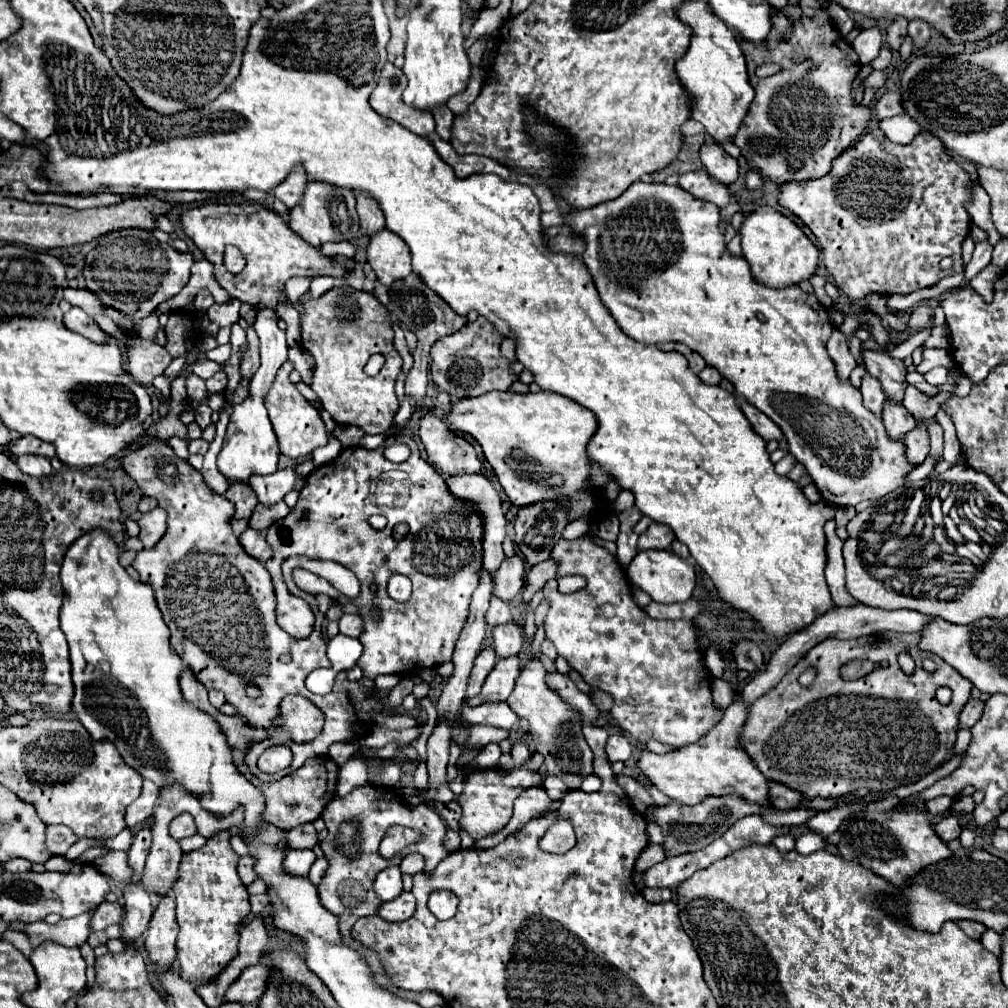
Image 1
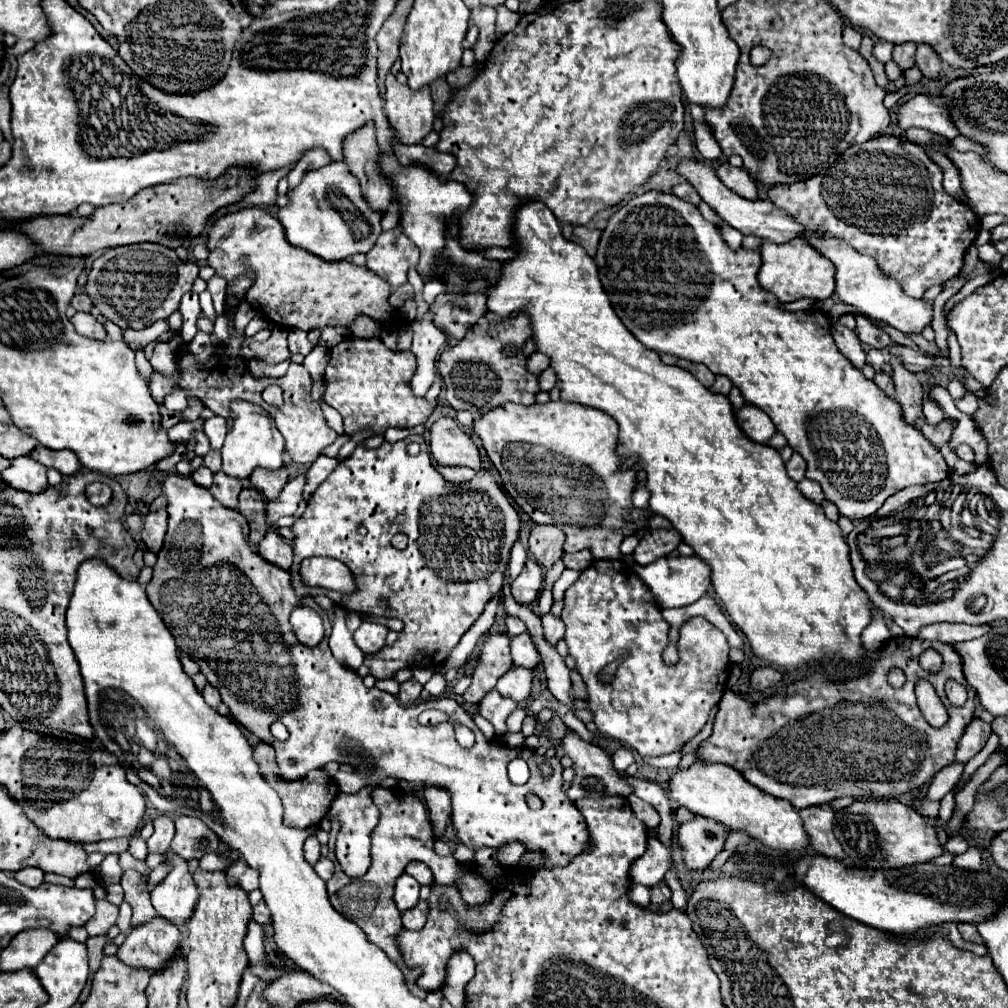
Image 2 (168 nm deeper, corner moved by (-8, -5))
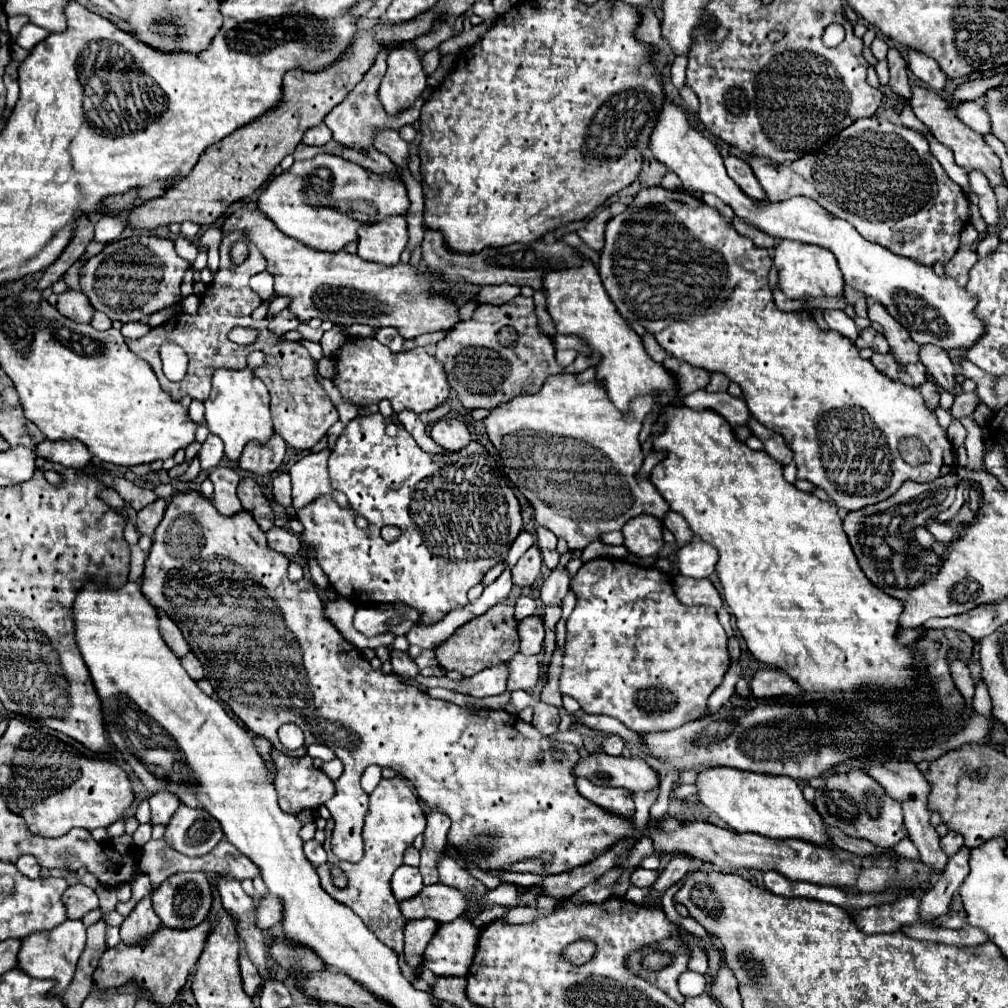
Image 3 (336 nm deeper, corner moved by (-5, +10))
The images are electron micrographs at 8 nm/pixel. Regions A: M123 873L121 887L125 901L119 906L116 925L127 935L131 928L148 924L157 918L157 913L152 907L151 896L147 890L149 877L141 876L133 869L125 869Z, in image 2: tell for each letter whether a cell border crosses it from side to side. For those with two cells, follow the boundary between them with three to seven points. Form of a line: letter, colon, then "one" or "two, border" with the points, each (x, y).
A: two, border (124, 901), (131, 907), (131, 927)

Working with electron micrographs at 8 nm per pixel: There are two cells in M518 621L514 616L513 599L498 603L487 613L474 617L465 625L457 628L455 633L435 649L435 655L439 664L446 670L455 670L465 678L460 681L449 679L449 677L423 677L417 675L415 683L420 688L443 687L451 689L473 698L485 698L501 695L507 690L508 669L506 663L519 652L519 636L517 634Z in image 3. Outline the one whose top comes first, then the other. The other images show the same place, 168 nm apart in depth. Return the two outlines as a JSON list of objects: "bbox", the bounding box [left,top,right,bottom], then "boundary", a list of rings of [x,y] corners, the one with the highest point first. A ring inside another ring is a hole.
[{"bbox":[435,599,519,678],"boundary":[[[513,599],[498,603],[487,613],[474,617],[465,625],[457,628],[455,633],[435,649],[439,664],[446,670],[455,670],[465,678],[496,665],[508,663],[515,653],[519,652],[519,636],[517,634],[518,621],[514,616]]]},{"bbox":[415,664,508,698],"boundary":[[[506,664],[496,665],[483,669],[473,677],[462,678],[460,681],[449,679],[449,677],[423,677],[417,675],[415,683],[420,688],[443,687],[451,689],[473,698],[485,698],[489,696],[501,695],[507,690],[508,669]]]}]

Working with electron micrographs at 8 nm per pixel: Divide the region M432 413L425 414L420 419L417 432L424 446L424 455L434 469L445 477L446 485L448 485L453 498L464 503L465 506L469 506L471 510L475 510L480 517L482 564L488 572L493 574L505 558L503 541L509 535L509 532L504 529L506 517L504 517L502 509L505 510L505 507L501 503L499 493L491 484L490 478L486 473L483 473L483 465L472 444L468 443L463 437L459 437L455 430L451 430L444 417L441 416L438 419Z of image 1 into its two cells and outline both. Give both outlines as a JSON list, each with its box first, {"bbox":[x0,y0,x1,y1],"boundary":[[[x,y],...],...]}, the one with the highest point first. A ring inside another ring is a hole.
[{"bbox":[417,413,483,477],"boundary":[[[432,413],[420,419],[417,432],[427,461],[444,477],[483,474],[483,465],[472,444],[451,430],[444,417],[438,419]]]},{"bbox":[445,474,509,574],"boundary":[[[475,474],[475,475],[457,475],[455,478],[445,477],[446,485],[450,493],[452,493],[453,498],[457,499],[459,502],[464,503],[465,506],[469,506],[471,510],[475,510],[481,521],[481,555],[482,564],[484,568],[487,568],[488,572],[493,574],[496,572],[497,568],[500,567],[501,563],[505,558],[503,552],[503,541],[509,532],[504,529],[506,527],[506,517],[502,513],[502,509],[505,510],[504,505],[501,503],[501,498],[499,493],[494,486],[491,484],[491,480],[486,475]]]}]

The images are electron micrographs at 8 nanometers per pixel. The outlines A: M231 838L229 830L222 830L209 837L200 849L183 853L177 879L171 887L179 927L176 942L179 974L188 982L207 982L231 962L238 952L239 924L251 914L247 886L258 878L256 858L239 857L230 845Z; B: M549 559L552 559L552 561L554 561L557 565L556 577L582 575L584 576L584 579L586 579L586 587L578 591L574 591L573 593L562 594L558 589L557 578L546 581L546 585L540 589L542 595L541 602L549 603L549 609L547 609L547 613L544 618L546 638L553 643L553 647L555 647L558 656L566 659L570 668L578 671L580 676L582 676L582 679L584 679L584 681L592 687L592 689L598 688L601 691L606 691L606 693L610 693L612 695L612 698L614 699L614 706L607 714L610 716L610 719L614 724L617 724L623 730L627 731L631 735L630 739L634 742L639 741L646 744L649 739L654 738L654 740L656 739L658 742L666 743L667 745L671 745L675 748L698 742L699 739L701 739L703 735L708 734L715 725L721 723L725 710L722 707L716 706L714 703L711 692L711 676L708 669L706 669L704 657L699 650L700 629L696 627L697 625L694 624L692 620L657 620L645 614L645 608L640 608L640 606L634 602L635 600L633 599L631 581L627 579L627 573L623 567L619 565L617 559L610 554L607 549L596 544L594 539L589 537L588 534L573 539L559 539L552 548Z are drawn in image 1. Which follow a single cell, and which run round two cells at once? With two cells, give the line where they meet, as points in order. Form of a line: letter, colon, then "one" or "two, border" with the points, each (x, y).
A: two, border (240, 857), (237, 860), (237, 875), (246, 886)
B: one

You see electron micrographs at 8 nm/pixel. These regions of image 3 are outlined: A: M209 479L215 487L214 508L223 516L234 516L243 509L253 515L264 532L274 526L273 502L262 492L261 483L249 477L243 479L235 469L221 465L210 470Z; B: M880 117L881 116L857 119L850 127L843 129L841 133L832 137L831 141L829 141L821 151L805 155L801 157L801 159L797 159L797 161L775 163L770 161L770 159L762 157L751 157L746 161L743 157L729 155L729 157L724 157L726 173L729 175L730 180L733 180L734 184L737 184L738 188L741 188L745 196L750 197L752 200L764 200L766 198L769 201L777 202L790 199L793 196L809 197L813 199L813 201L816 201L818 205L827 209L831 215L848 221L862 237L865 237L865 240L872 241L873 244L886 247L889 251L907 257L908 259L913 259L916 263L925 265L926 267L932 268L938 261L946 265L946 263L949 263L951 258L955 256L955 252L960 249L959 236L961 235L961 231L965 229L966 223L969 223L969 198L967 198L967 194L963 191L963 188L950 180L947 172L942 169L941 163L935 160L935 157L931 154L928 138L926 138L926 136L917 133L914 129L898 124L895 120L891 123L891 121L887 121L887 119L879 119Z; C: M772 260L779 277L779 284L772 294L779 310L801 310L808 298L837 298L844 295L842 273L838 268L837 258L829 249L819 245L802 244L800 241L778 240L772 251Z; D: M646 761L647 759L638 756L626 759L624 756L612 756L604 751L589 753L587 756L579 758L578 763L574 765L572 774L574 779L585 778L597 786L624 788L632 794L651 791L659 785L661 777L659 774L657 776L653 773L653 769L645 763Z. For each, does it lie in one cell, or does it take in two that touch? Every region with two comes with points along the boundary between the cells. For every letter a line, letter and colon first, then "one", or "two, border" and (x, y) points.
A: two, border (242, 478), (237, 483), (235, 491), (242, 508)
B: two, border (748, 161), (750, 169), (764, 190), (766, 197)
C: two, border (776, 287), (790, 299), (806, 299)
D: one

